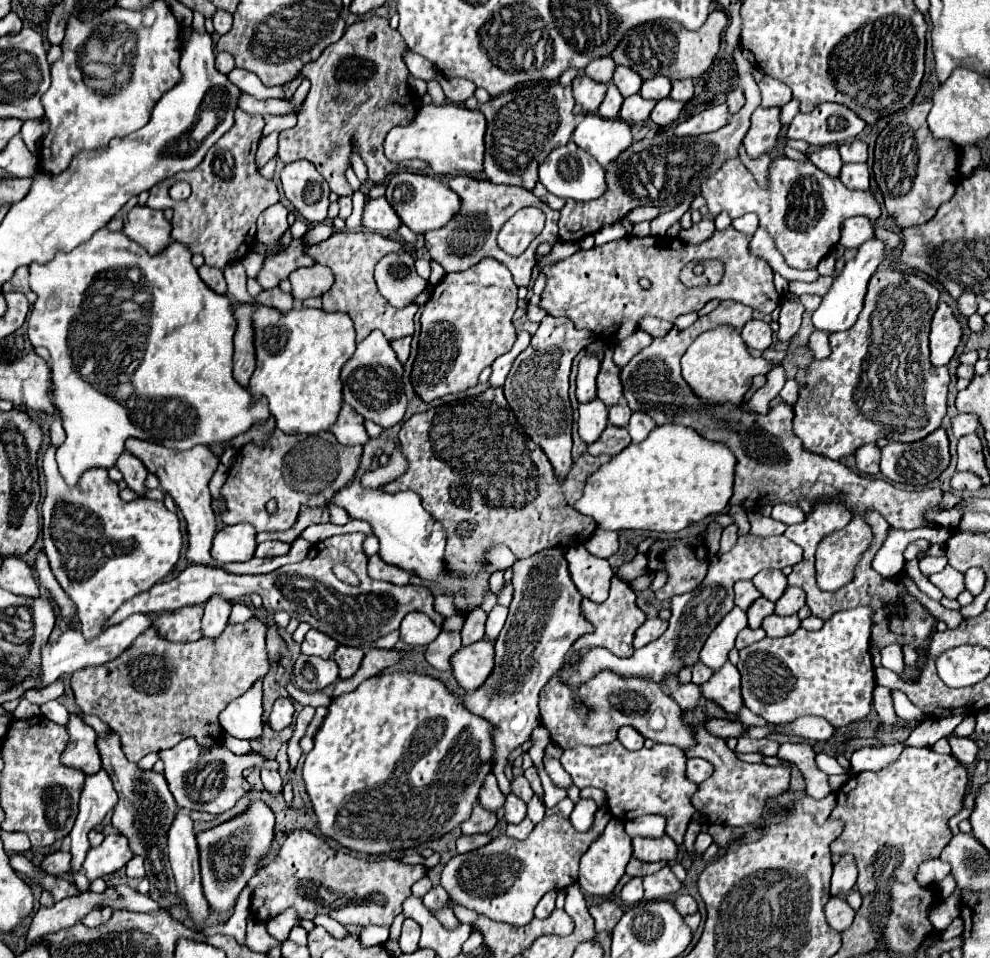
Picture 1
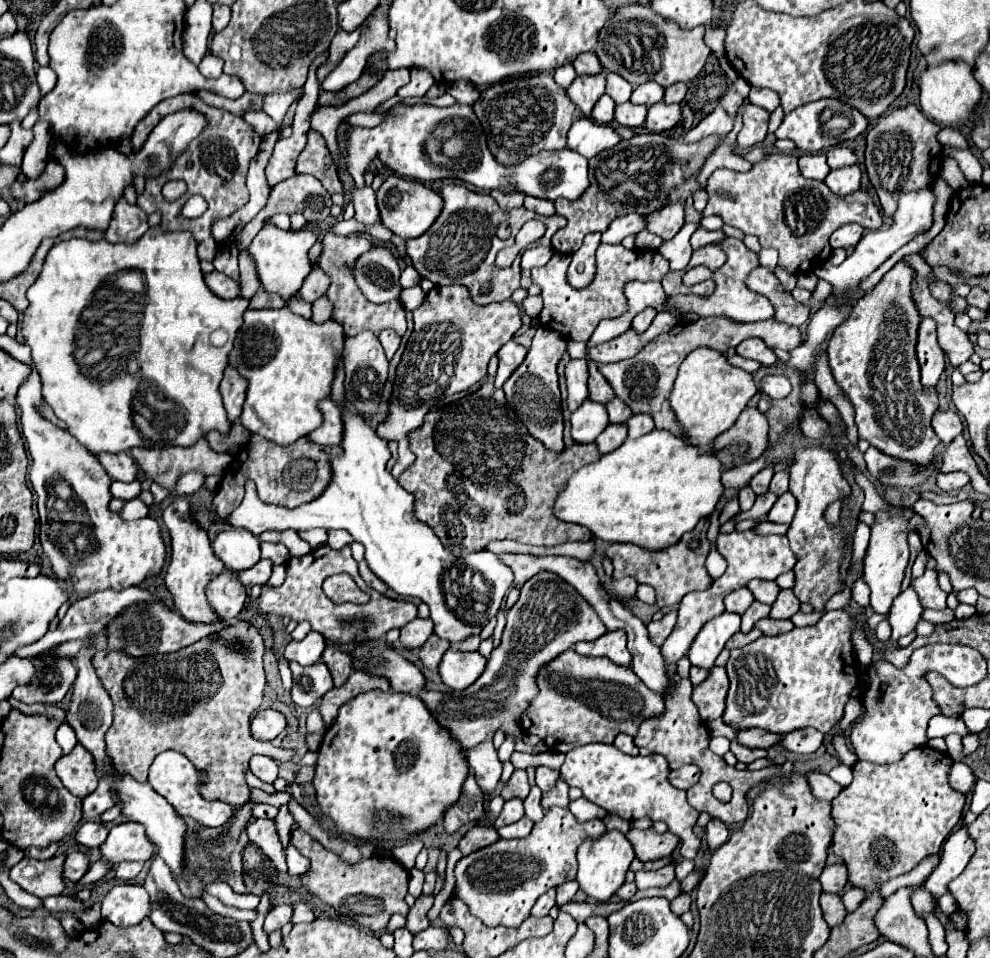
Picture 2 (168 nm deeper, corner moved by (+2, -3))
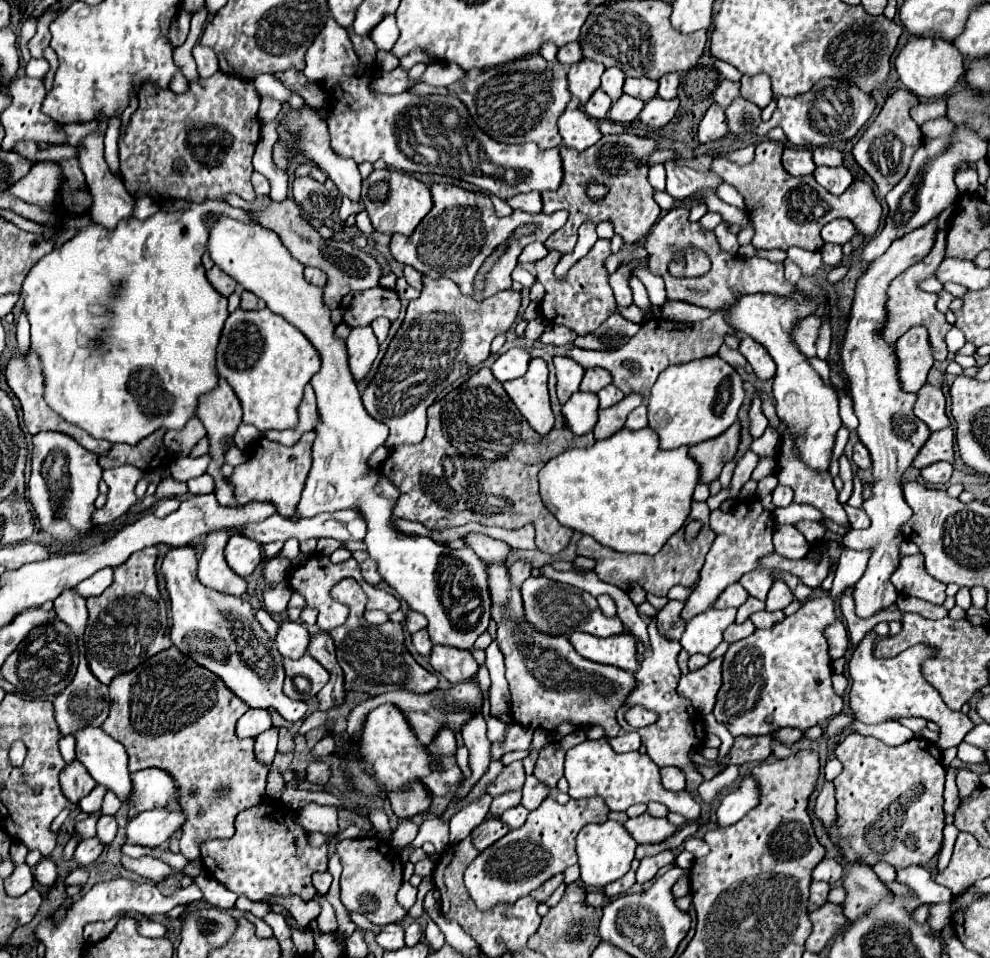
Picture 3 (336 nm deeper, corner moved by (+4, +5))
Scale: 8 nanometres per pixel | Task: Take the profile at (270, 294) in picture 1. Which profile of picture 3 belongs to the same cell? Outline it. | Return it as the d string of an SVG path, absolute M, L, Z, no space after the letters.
M242 291L242 303L240 303L240 309L264 309L264 301L260 297L256 297L254 293L248 293L248 291Z

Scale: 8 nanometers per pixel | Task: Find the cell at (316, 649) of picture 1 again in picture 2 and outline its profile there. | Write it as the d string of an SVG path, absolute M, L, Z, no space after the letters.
M310 631L302 641L290 641L284 649L284 657L288 661L296 661L300 665L310 665L322 657L324 647L326 647L324 637L320 633Z

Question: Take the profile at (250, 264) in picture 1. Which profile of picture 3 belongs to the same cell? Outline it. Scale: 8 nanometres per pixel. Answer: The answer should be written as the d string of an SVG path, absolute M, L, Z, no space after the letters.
M206 201L206 203L192 203L184 213L164 213L158 211L156 215L148 217L146 221L138 219L128 219L120 221L114 231L104 231L100 225L96 225L90 215L66 215L64 225L76 229L76 235L68 239L64 245L56 247L52 253L44 255L28 273L22 285L22 297L24 297L24 309L32 327L32 351L38 353L40 363L42 363L42 373L44 373L44 399L46 403L66 421L78 425L84 429L88 435L94 439L106 439L110 443L130 443L136 445L140 439L148 437L160 427L180 431L188 419L196 415L200 395L216 389L218 377L216 377L216 349L218 349L218 339L224 329L224 321L228 319L228 307L226 307L226 297L216 293L212 285L206 279L206 271L202 267L202 245L206 245L206 227L202 223L202 215L214 211L221 215L241 220L246 223L256 223L249 212L234 208L228 203L218 203L218 201Z

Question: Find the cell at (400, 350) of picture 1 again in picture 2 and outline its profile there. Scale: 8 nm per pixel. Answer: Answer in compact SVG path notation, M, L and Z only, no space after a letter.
M386 329L386 331L382 331L382 333L378 335L378 339L380 339L382 347L384 347L386 357L388 357L388 359L392 359L394 351L396 351L396 349L398 349L398 345L400 345L400 337L398 337L392 329Z

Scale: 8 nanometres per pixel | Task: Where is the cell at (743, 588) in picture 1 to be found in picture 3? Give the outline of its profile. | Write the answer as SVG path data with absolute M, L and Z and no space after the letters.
M732 583L730 587L726 587L720 597L716 599L714 607L716 609L726 609L726 607L740 607L744 601L748 599L748 593L746 589L740 585L740 583Z

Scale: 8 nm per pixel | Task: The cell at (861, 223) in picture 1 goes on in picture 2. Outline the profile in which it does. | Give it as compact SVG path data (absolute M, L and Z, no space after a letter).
M854 223L842 225L840 229L836 229L836 231L832 233L830 245L832 245L832 249L836 249L836 247L844 247L844 249L846 249L846 247L854 247L854 245L860 241L862 233L864 233L864 229L862 229L860 225L854 225Z

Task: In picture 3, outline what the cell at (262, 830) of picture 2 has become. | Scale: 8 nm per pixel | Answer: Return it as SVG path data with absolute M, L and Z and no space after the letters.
M315 895L314 900L321 905L321 912L317 917L318 928L322 933L335 934L338 930L337 918L333 906L326 896Z

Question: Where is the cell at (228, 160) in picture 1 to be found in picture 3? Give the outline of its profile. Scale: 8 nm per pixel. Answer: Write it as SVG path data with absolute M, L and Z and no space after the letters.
M218 71L208 79L190 81L190 89L180 95L172 93L170 89L156 89L152 83L146 83L140 89L138 103L140 105L132 113L132 119L126 127L126 135L118 143L122 181L132 197L140 199L144 195L178 195L192 203L204 203L208 199L224 203L226 195L238 195L246 201L256 197L250 183L250 173L254 171L252 155L260 139L260 97L252 81Z

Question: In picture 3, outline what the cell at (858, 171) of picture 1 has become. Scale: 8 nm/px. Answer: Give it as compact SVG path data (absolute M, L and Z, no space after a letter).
M840 165L840 167L836 167L836 169L816 167L814 177L816 177L816 181L818 181L826 191L830 191L832 195L842 195L842 193L848 189L848 185L852 183L852 179L854 179L852 173L850 173L844 165Z

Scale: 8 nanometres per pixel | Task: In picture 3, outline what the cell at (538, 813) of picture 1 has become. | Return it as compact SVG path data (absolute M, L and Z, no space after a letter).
M534 775L526 777L524 789L522 789L522 805L524 805L528 811L532 811L532 809L536 809L546 797L548 797L546 785L542 785Z

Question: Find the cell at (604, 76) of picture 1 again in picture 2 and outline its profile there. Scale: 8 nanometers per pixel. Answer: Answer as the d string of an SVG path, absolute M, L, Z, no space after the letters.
M582 53L574 59L572 65L576 69L576 75L596 75L602 71L602 65L598 65L598 57L594 57L594 53Z

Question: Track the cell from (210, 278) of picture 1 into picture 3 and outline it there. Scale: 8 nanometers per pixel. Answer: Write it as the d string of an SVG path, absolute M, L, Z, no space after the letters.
M214 265L210 271L206 271L206 275L208 275L208 281L212 283L212 287L218 291L218 293L222 293L224 297L228 297L232 291L236 291L236 287L238 287L238 283L232 279L232 277L228 277L218 265Z

